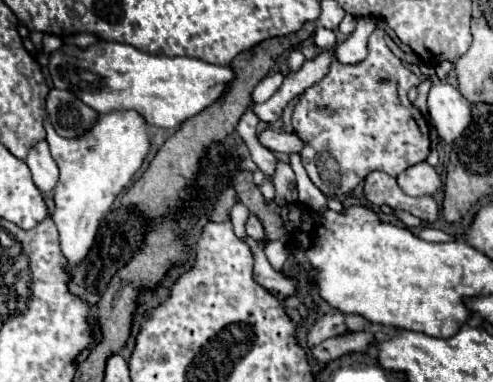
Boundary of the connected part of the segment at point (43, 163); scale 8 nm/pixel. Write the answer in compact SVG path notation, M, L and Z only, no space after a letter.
M41 140L37 142L31 150L29 150L29 156L27 156L27 166L33 174L33 180L37 184L37 188L51 196L55 192L55 184L57 184L57 178L59 178L59 168L49 152L49 146L47 146L47 140Z

